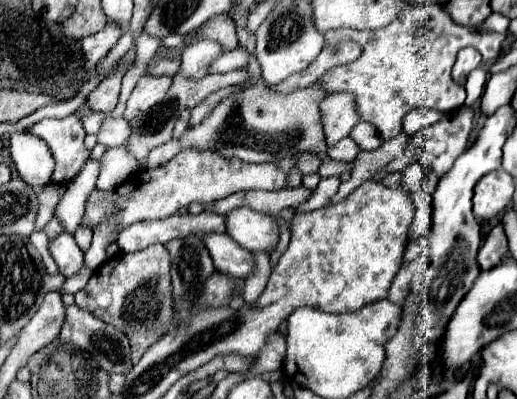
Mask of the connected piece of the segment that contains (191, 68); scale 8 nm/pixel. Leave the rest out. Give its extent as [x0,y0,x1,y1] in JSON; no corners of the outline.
[182,38,224,78]

